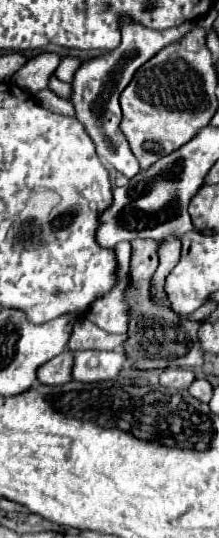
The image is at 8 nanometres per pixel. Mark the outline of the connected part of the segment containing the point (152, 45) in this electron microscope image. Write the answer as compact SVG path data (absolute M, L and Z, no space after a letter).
M121 16L121 32L123 32L121 46L117 50L107 53L107 56L99 56L99 58L93 58L93 60L81 64L79 70L75 72L71 102L73 102L75 110L77 110L77 120L85 126L85 130L93 138L99 158L103 162L109 162L111 166L115 166L127 178L133 178L141 168L139 168L137 158L133 156L131 148L129 148L121 128L119 128L119 122L121 122L119 94L131 82L135 70L141 64L145 64L151 56L155 56L163 46L167 46L167 44L179 40L181 36L185 36L191 28L193 28L193 24L185 22L185 24L177 26L177 28L157 32L157 30L145 28L143 24L137 24L135 20L129 20L129 16Z

